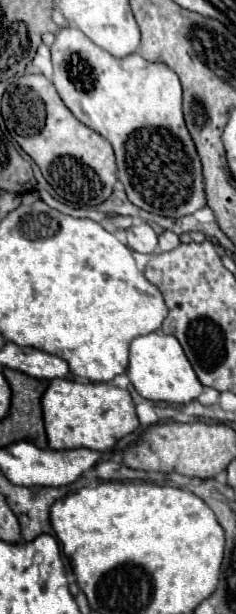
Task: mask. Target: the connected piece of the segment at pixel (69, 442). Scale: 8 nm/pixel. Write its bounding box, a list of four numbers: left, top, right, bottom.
[42,379,140,451]

